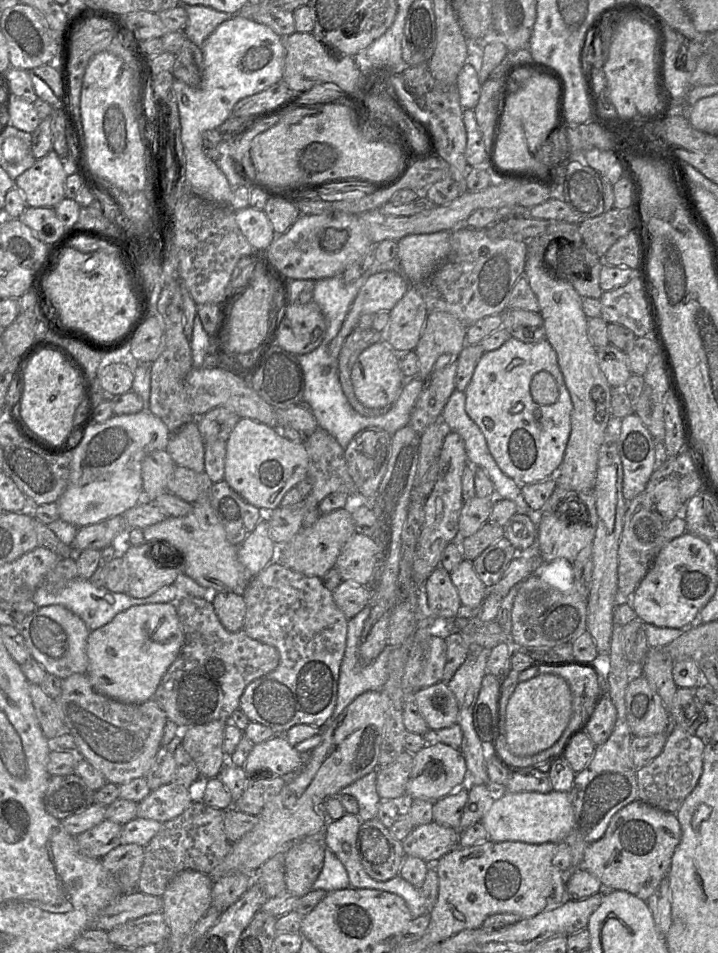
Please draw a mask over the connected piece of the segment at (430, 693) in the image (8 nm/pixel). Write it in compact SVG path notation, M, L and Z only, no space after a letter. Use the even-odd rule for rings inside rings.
M445 682L419 689L413 700L430 730L449 728L458 721L459 708L455 695Z

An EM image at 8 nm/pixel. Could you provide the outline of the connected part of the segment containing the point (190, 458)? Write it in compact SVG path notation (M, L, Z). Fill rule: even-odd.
M193 421L171 434L166 447L167 453L178 466L189 468L197 473L205 471L204 441Z

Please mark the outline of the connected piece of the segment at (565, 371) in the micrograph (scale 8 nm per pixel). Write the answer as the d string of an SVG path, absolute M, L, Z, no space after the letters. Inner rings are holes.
M529 251L524 276L537 297L546 339L557 353L558 364L573 404L570 437L554 479L558 487L563 487L572 494L588 493L593 491L598 454L612 415L612 387L600 370L596 348L589 339L588 318L582 309L582 297L568 281L550 274L544 268L541 256L529 255Z

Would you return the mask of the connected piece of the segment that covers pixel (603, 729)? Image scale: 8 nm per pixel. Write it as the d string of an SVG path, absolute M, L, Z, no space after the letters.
M608 695L597 698L595 708L584 722L582 732L585 732L595 746L599 746L610 737L617 719L617 710Z

